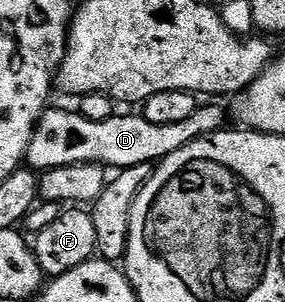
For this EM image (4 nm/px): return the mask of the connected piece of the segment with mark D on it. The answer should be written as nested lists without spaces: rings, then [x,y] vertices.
[[[208,102],[197,107],[190,118],[174,126],[158,126],[142,114],[123,116],[117,114],[106,118],[106,122],[90,122],[90,118],[80,115],[79,111],[67,112],[64,108],[49,107],[36,125],[32,144],[28,147],[27,163],[36,170],[61,168],[71,164],[99,164],[108,170],[119,170],[138,166],[139,164],[155,165],[165,160],[174,150],[182,150],[199,136],[209,136],[225,127],[224,112],[219,103]]]

